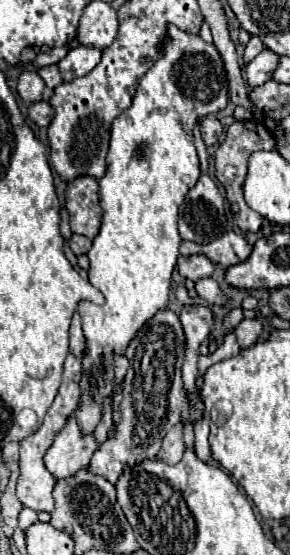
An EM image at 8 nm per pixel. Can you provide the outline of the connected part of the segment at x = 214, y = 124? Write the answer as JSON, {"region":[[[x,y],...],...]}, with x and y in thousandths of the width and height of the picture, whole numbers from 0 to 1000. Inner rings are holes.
{"region":[[[710,209],[690,220],[690,241],[710,263],[738,263],[759,252],[759,245],[772,241],[772,231],[745,209]]]}

